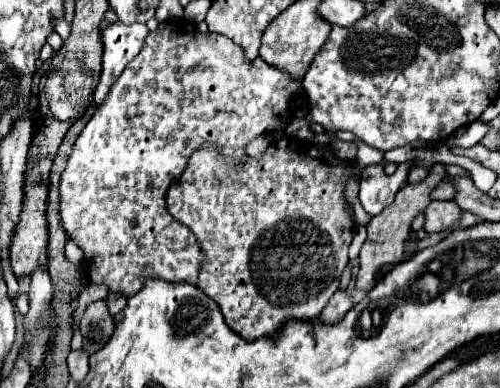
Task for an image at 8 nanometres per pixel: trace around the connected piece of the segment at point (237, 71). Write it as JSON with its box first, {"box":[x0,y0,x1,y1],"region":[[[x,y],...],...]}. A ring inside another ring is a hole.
{"box":[60,19,304,297],"region":[[[168,19],[168,21],[160,23],[156,31],[150,31],[146,41],[144,41],[144,47],[140,49],[140,53],[126,65],[122,75],[114,81],[114,85],[110,87],[106,99],[102,101],[102,105],[96,109],[96,113],[92,115],[92,119],[88,121],[88,125],[84,127],[80,137],[76,139],[74,151],[68,159],[68,165],[66,165],[66,169],[62,173],[62,181],[60,181],[60,193],[62,193],[60,217],[62,217],[62,225],[68,233],[68,237],[72,241],[76,241],[84,251],[82,269],[86,271],[88,281],[90,283],[100,283],[100,277],[102,277],[102,283],[106,283],[110,287],[110,291],[122,293],[126,297],[138,293],[142,289],[146,277],[164,279],[164,281],[172,281],[172,283],[192,283],[192,285],[196,285],[198,267],[202,263],[200,247],[198,247],[192,231],[188,227],[182,227],[182,223],[178,223],[176,219],[170,219],[170,213],[166,211],[164,195],[166,195],[172,179],[178,179],[178,175],[182,175],[182,171],[186,169],[190,151],[194,151],[194,147],[198,147],[200,143],[206,143],[206,141],[220,143],[224,155],[236,155],[238,159],[244,159],[246,157],[246,151],[244,151],[246,143],[250,143],[258,135],[270,133],[280,123],[282,123],[282,129],[284,129],[294,119],[294,111],[290,109],[290,101],[302,91],[304,89],[302,89],[300,81],[290,79],[290,75],[278,71],[276,67],[270,67],[268,63],[264,63],[258,57],[254,59],[254,63],[246,63],[246,59],[242,59],[242,49],[234,41],[226,39],[224,35],[200,33],[200,31],[196,31],[196,25],[186,21],[186,19]]]}

